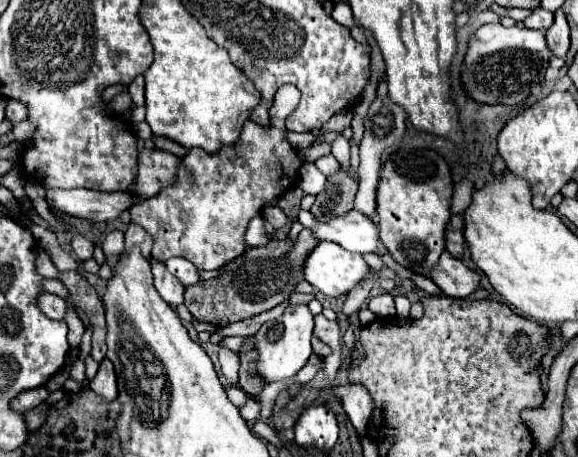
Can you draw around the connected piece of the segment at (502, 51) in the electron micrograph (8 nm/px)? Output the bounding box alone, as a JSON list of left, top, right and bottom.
[462,23,552,105]

